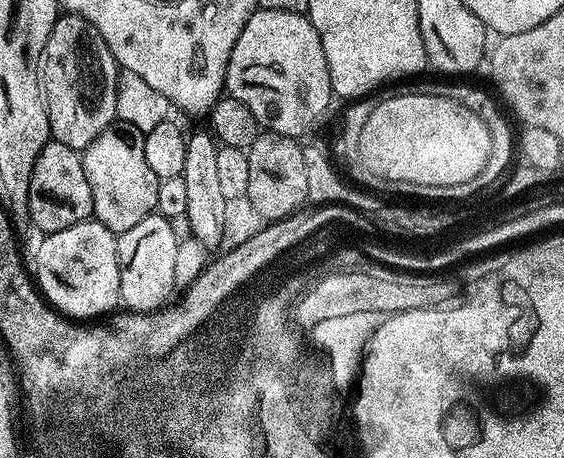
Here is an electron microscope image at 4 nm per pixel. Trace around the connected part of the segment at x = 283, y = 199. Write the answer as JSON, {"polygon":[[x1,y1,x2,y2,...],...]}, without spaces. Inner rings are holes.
{"polygon":[[262,131,248,148,251,171,247,181,247,196,251,206,261,215,262,221,281,220,291,215,308,201,306,163,303,162,303,147,292,136,280,136,278,132]]}

